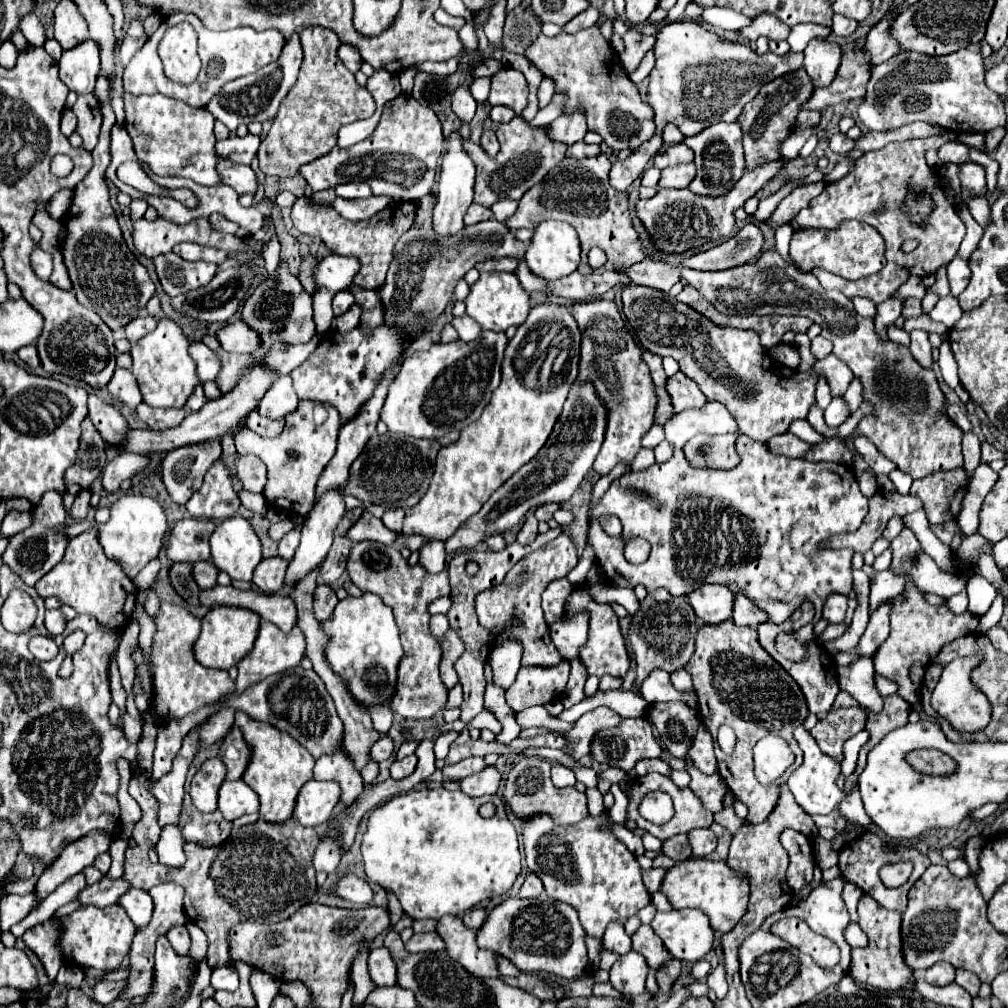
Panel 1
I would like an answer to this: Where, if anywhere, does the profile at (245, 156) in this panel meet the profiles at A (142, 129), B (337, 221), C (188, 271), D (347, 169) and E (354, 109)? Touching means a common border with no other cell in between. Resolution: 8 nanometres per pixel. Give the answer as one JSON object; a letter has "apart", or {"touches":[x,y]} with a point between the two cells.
{"A":{"touches":[216,151]},"B":"apart","C":"apart","D":"apart","E":{"touches":[257,148]}}

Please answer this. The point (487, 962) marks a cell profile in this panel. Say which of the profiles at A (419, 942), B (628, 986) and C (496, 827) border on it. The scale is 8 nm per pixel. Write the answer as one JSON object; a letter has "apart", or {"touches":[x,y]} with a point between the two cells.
{"A":{"touches":[441,939]},"B":"apart","C":{"touches":[449,914]}}

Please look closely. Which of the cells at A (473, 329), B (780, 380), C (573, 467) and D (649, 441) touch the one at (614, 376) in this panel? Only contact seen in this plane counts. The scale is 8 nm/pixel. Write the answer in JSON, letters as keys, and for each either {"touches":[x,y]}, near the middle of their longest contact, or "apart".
{"A":"apart","B":{"touches":[637,341]},"C":{"touches":[607,415]},"D":{"touches":[644,435]}}

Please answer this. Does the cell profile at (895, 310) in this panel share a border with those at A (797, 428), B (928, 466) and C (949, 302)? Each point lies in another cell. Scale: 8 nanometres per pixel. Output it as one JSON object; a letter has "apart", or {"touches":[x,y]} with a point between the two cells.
{"A":"apart","B":{"touches":[877,333]},"C":"apart"}

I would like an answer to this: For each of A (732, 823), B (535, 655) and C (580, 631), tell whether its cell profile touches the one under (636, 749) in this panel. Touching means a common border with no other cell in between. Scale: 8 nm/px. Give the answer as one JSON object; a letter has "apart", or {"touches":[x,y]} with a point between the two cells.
{"A":"apart","B":"apart","C":"apart"}

